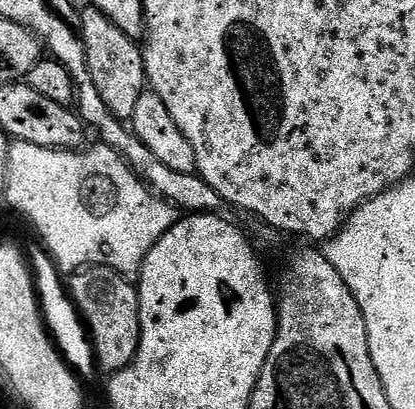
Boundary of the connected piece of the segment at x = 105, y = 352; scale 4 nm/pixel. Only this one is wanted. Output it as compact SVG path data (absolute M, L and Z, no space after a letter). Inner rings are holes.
M92 266L70 275L69 297L86 329L89 331L95 360L100 371L107 370L113 375L125 369L135 359L141 340L141 320L139 319L139 291L131 286L124 275L109 269L107 266ZM89 288L97 288L89 290ZM99 294L99 296L93 296Z

